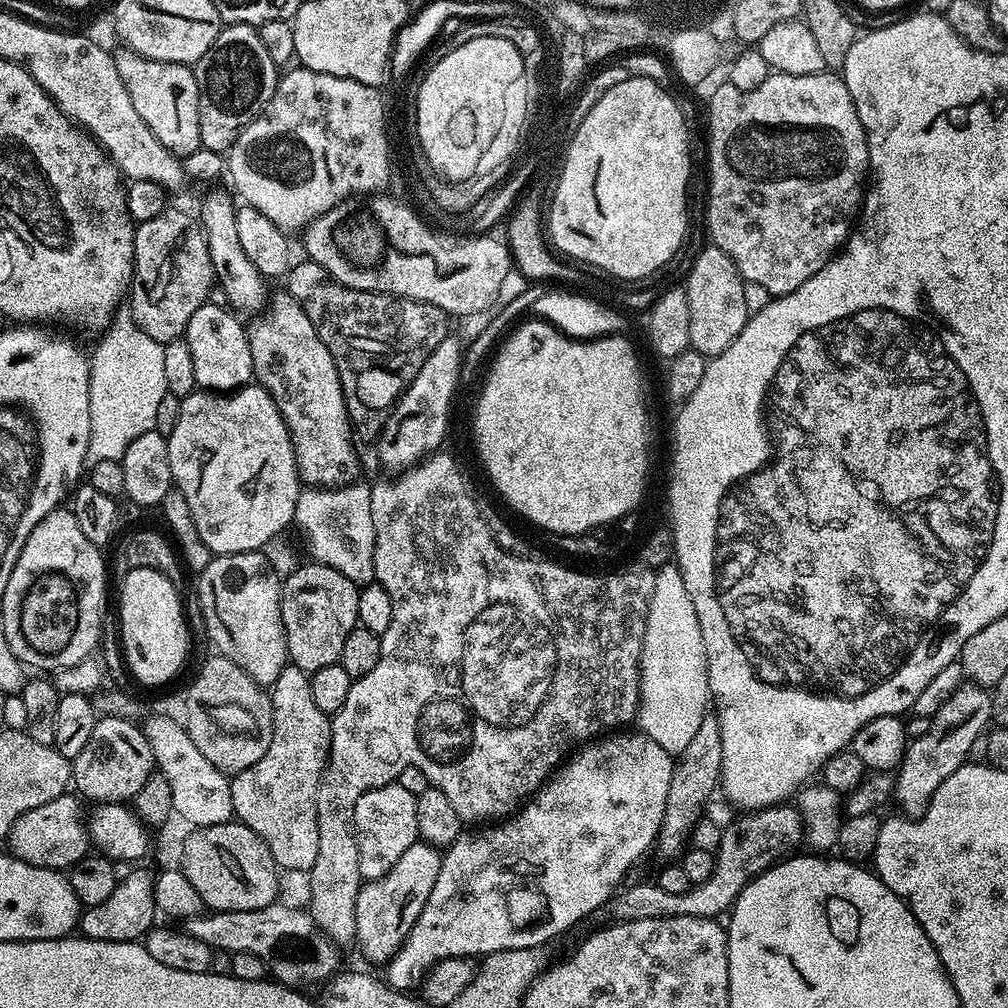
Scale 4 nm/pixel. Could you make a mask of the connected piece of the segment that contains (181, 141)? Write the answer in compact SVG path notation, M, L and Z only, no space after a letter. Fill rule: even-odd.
M123 46L117 49L114 52L114 66L118 66L118 74L122 82L126 82L126 90L130 90L134 110L138 110L142 122L150 126L154 138L181 158L201 148L195 71L186 64L151 60Z

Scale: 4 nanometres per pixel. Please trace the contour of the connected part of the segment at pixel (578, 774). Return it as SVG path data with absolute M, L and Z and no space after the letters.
M620 730L615 734L593 739L583 745L575 755L565 759L557 767L551 777L532 793L527 803L511 818L505 819L495 826L481 827L484 828L481 832L461 831L460 837L454 843L449 844L443 853L438 870L438 882L434 882L434 890L430 890L430 898L426 898L426 906L422 906L422 914L418 914L418 922L414 922L410 934L404 939L404 945L397 950L396 955L386 965L388 987L397 990L419 989L424 977L428 975L428 971L439 960L445 960L448 956L483 958L489 956L491 952L501 952L502 950L539 948L547 945L547 940L552 940L555 936L570 931L579 920L586 919L591 912L596 912L599 908L601 911L607 905L612 893L621 887L622 881L620 879L631 870L632 863L651 844L657 843L662 826L662 814L666 810L666 794L670 790L670 778L672 777L672 765L674 763L673 753L662 750L662 746L658 746L658 742L654 742L639 730L628 731L632 730Z

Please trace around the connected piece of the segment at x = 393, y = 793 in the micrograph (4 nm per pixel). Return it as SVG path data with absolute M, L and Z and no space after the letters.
M395 782L378 786L362 798L350 813L350 832L358 842L358 866L365 881L382 878L418 840L418 806L416 796Z

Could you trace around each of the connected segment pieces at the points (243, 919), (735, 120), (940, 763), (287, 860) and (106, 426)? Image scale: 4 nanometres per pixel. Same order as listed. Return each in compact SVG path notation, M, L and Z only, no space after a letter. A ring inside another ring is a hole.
M277 902L258 910L237 912L205 910L198 916L187 917L182 928L188 935L198 938L198 942L206 942L206 946L217 953L241 952L262 958L269 973L279 983L297 990L307 989L307 984L323 985L329 978L336 976L340 968L341 953L336 945L323 936L307 910L295 908L292 904Z
M828 70L812 74L773 71L766 78L766 82L762 82L762 86L749 92L738 90L733 84L721 82L708 100L708 132L712 135L708 140L708 156L712 159L712 165L708 168L708 232L712 235L711 243L730 254L741 276L749 285L757 284L758 287L772 292L768 294L776 298L796 292L798 286L802 286L814 274L818 274L818 270L825 268L832 261L832 257L843 249L862 211L866 195L864 175L867 177L870 172L868 133L858 118L856 103L850 98L850 90L839 75Z
M971 682L961 684L959 690L950 694L950 702L946 702L946 706L938 710L938 714L930 717L926 734L915 737L909 743L904 761L900 763L894 776L894 800L905 808L901 808L905 813L924 813L938 786L942 786L942 782L946 782L946 778L950 778L954 770L966 763L975 740L993 723L993 699L993 693L989 689Z
M289 666L278 674L270 686L272 697L272 737L270 750L253 768L237 772L231 777L232 811L239 823L245 824L270 850L277 869L307 874L312 871L314 858L318 858L318 818L316 817L316 795L324 765L328 763L328 747L332 741L332 722L322 710L318 710L310 695L311 675L301 668Z
M118 324L108 325L96 353L93 351L90 356L90 446L84 459L88 466L120 461L134 438L155 429L158 405L168 395L166 361L162 359L164 345L120 344Z

